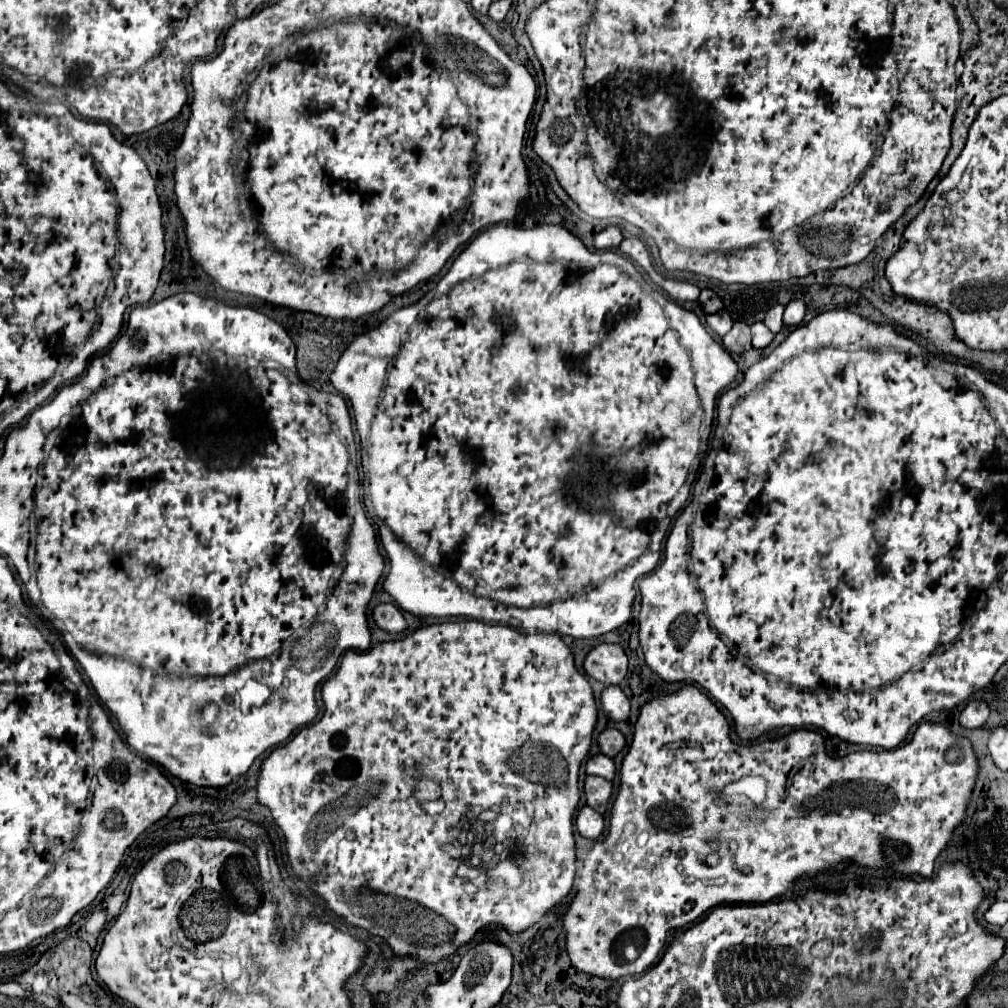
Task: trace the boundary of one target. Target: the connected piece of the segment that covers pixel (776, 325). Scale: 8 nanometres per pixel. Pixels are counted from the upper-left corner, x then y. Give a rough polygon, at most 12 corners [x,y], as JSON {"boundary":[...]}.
{"boundary":[[783,306],[767,310],[763,324],[773,334],[783,328]]}

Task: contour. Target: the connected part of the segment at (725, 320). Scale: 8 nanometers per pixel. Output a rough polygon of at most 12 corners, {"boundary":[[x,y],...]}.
{"boundary":[[727,310],[709,314],[707,326],[725,336],[733,326]]}

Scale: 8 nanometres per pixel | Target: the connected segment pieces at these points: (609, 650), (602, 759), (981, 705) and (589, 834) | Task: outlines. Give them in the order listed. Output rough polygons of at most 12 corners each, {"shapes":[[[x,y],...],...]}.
{"shapes":[[[599,644],[583,670],[601,684],[619,684],[627,656],[617,644]],[[605,754],[587,762],[585,772],[613,780],[615,762]],[[971,700],[961,712],[963,728],[981,728],[989,718],[985,700]],[[589,806],[579,810],[575,826],[585,838],[597,838],[603,816]]]}

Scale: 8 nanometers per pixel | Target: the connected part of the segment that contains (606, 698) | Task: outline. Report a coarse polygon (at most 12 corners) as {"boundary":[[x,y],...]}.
{"boundary":[[619,686],[601,692],[603,712],[611,720],[627,720],[629,698]]}

